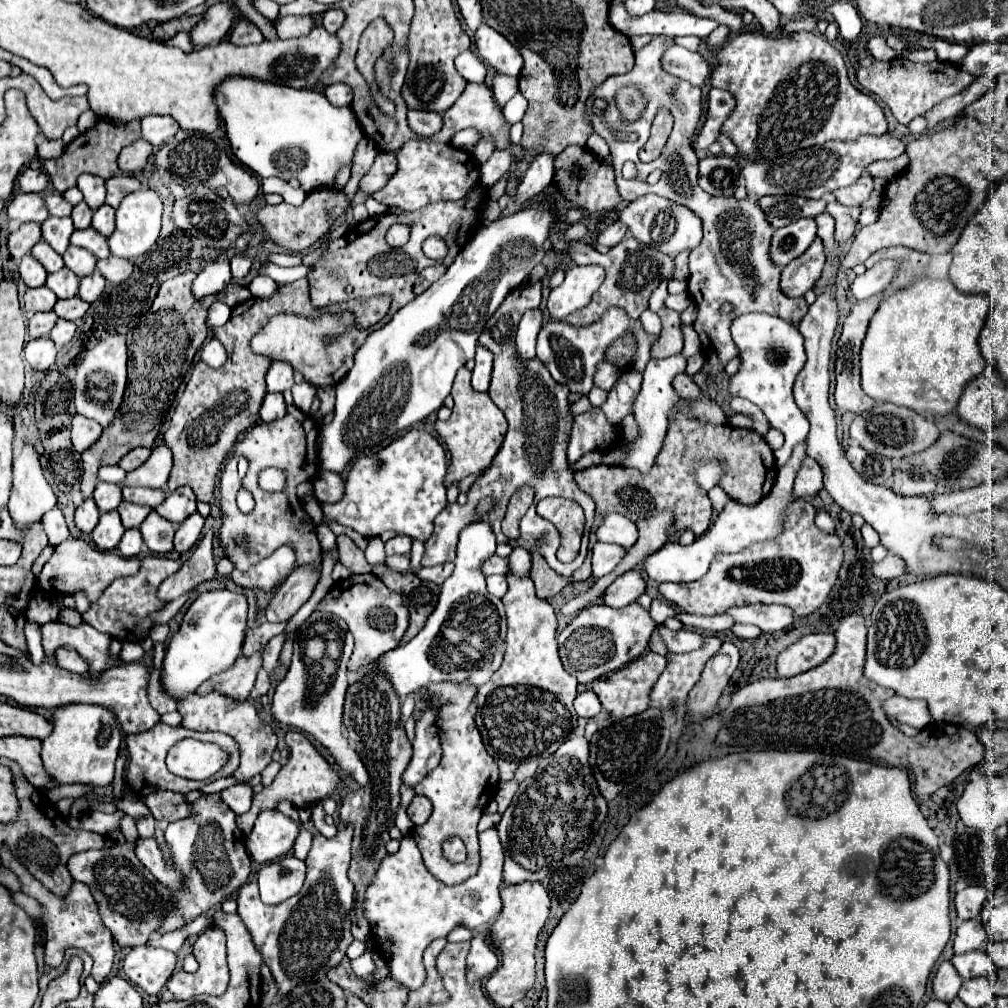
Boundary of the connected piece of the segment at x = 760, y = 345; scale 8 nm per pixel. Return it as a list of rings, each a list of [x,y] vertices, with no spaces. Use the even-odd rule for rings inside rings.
[[[761,312],[737,316],[731,324],[731,334],[741,352],[741,368],[729,378],[729,390],[735,390],[735,396],[739,398],[757,404],[767,416],[771,428],[777,428],[785,434],[785,444],[774,451],[775,463],[780,468],[789,460],[793,446],[803,442],[809,432],[809,420],[793,400],[795,378],[805,366],[803,336],[791,322]]]

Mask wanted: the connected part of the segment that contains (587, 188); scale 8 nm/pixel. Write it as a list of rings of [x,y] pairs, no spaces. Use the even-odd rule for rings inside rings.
[[[569,146],[561,154],[555,156],[555,184],[559,192],[573,204],[583,208],[585,212],[601,212],[601,210],[613,210],[621,202],[621,196],[617,194],[615,186],[615,172],[607,162],[601,162],[595,158],[587,148]]]

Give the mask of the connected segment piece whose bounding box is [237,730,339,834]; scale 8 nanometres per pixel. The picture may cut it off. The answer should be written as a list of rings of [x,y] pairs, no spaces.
[[[291,730],[291,732],[287,732],[285,740],[287,740],[289,750],[291,750],[289,760],[285,762],[285,766],[279,770],[279,774],[275,776],[275,780],[269,786],[265,786],[261,792],[254,794],[251,810],[245,812],[245,814],[241,814],[241,816],[237,816],[237,826],[245,834],[249,834],[253,830],[255,818],[259,816],[259,812],[263,812],[263,810],[275,810],[281,800],[287,800],[287,802],[291,802],[297,808],[307,808],[315,800],[327,798],[337,788],[337,784],[339,784],[339,774],[335,770],[331,770],[331,766],[327,764],[327,760],[317,754],[317,748],[301,732]]]

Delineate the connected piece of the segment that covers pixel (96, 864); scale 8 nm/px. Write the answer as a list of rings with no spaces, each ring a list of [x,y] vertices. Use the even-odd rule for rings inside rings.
[[[125,842],[115,850],[89,850],[79,852],[69,858],[69,872],[77,882],[83,882],[91,888],[93,898],[99,906],[99,914],[113,940],[121,948],[135,948],[139,944],[147,944],[149,934],[155,932],[155,922],[167,916],[173,906],[171,890],[165,888],[143,864],[139,864],[135,856],[135,844]],[[153,914],[153,928],[143,928],[143,920]]]

